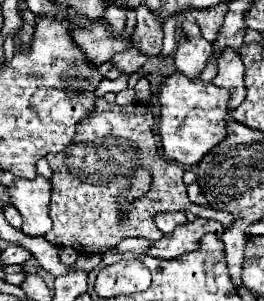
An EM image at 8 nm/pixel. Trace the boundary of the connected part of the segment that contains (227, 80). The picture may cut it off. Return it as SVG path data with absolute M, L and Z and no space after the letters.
M226 49L224 57L218 57L218 75L214 81L218 87L226 87L232 97L230 97L230 109L236 109L244 97L246 97L246 87L244 87L244 65L240 55L234 49Z

